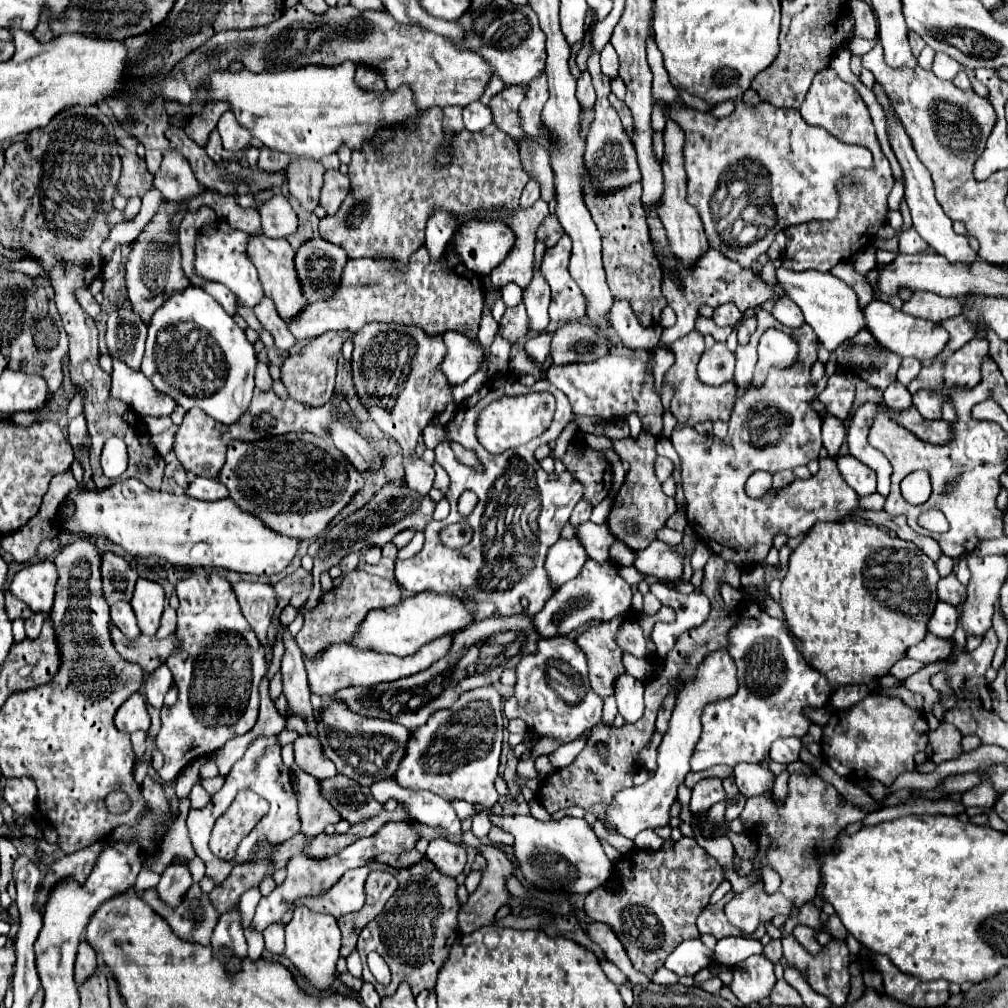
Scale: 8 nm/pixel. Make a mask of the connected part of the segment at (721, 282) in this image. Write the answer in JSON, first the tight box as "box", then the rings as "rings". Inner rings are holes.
{"box":[647,214,783,344],"rings":[[[647,214],[647,224],[649,224],[649,232],[651,232],[651,238],[653,238],[653,244],[655,248],[663,250],[665,254],[669,254],[669,260],[667,262],[671,268],[677,268],[675,274],[679,274],[679,280],[683,282],[683,286],[677,286],[677,282],[673,282],[671,276],[663,276],[663,296],[667,298],[667,304],[675,310],[677,314],[677,322],[671,326],[671,328],[665,328],[663,334],[661,334],[661,342],[663,344],[673,344],[675,340],[679,340],[681,336],[689,334],[691,330],[695,330],[695,320],[699,316],[699,308],[703,304],[707,306],[713,306],[717,308],[719,304],[725,304],[725,302],[733,302],[741,312],[745,312],[747,308],[757,308],[761,306],[763,302],[767,302],[769,298],[773,296],[783,296],[783,286],[779,286],[779,282],[775,284],[767,284],[761,274],[757,274],[755,270],[751,268],[745,268],[745,266],[739,266],[737,262],[729,260],[727,256],[723,256],[721,252],[717,250],[709,250],[707,254],[703,254],[699,258],[699,262],[693,266],[693,268],[683,268],[683,264],[679,262],[679,258],[675,258],[669,250],[669,242],[667,242],[667,236],[665,236],[665,230],[661,226],[661,220],[655,216],[655,214]]]}

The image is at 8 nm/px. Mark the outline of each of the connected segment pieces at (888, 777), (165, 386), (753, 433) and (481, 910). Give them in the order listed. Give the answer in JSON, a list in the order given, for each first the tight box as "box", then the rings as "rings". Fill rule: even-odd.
[{"box":[823,694,927,786],"rings":[[[869,694],[823,726],[823,750],[831,752],[825,760],[837,762],[835,772],[839,776],[877,778],[883,786],[891,786],[901,772],[915,770],[913,756],[927,748],[927,732],[925,716],[909,708],[901,698]]]},{"box":[141,286,257,424],"rings":[[[187,286],[181,292],[175,292],[161,308],[151,316],[147,334],[147,348],[141,364],[141,372],[153,382],[157,390],[169,394],[185,410],[201,408],[211,418],[221,424],[233,424],[247,410],[253,394],[253,374],[257,364],[257,354],[253,344],[245,338],[245,332],[235,324],[235,320],[199,286]]]},{"box":[671,308,859,570],"rings":[[[763,308],[755,310],[755,318],[755,334],[747,346],[739,346],[735,352],[737,364],[733,382],[739,386],[739,398],[731,412],[729,434],[719,440],[715,436],[701,436],[683,424],[677,424],[671,434],[671,442],[679,454],[683,470],[687,522],[713,550],[713,554],[733,562],[739,570],[763,564],[779,532],[791,538],[807,534],[815,522],[843,520],[859,508],[859,496],[847,486],[831,458],[819,460],[819,472],[809,480],[795,480],[787,488],[769,490],[759,500],[753,500],[743,490],[753,472],[765,470],[775,474],[781,470],[793,470],[817,460],[821,450],[821,418],[807,404],[815,398],[811,366],[817,362],[817,334],[807,324],[799,328],[781,326],[781,322]],[[767,328],[777,328],[799,340],[799,366],[791,366],[783,374],[769,374],[763,386],[755,390],[751,382],[757,364],[757,342]]]},{"box":[459,846,513,934],"rings":[[[479,846],[479,852],[487,860],[487,868],[481,876],[477,890],[469,896],[467,904],[459,910],[459,932],[471,934],[483,926],[493,924],[495,912],[509,900],[505,888],[505,876],[511,874],[513,862],[495,846]]]}]

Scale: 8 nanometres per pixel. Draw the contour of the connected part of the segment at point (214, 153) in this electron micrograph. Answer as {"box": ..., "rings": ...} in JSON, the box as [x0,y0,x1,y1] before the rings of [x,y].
{"box":[209,130,223,162],"rings":[[[213,130],[209,134],[209,158],[213,162],[221,162],[221,152],[223,152],[223,146],[221,146],[221,138],[219,138],[219,132]]]}

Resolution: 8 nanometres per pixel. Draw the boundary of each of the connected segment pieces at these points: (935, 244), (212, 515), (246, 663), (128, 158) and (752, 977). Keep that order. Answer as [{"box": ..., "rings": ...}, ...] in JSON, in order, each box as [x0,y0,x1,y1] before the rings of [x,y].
[{"box":[873,82,979,266],"rings":[[[875,82],[873,86],[873,94],[877,96],[877,102],[881,104],[883,112],[885,112],[885,118],[887,118],[887,138],[889,138],[889,144],[891,144],[891,150],[895,152],[895,158],[897,162],[901,164],[903,168],[903,186],[905,186],[905,202],[909,204],[911,208],[911,218],[913,218],[913,228],[919,232],[919,236],[941,256],[945,256],[949,262],[955,262],[955,264],[965,264],[965,266],[971,266],[973,262],[979,260],[977,252],[969,246],[969,240],[967,236],[959,236],[953,232],[953,222],[947,218],[947,214],[943,212],[943,208],[939,206],[935,194],[933,194],[933,180],[931,180],[931,174],[927,172],[927,168],[921,164],[921,160],[917,158],[915,150],[913,150],[913,144],[909,140],[909,136],[905,134],[899,118],[895,118],[895,112],[891,110],[891,102],[883,90],[883,86],[879,86],[879,82]]]},{"box":[63,478,299,576],"rings":[[[131,478],[101,492],[75,488],[67,496],[67,500],[75,502],[75,508],[77,508],[75,518],[63,520],[63,526],[71,530],[73,534],[85,534],[93,538],[105,536],[111,542],[123,546],[133,556],[159,556],[177,566],[217,566],[217,568],[225,568],[225,570],[233,570],[241,574],[273,576],[273,574],[281,574],[291,564],[291,560],[295,558],[299,550],[297,538],[277,534],[253,514],[239,510],[239,506],[235,506],[235,502],[231,502],[229,498],[203,502],[187,494],[175,496],[167,492],[157,492],[157,490],[147,488],[143,482]]]},{"box":[155,574,267,784],"rings":[[[211,574],[211,576],[189,576],[177,582],[177,596],[179,596],[179,608],[177,608],[177,638],[181,642],[181,648],[167,658],[167,666],[173,674],[173,680],[179,688],[179,698],[173,706],[169,706],[167,712],[161,712],[161,732],[155,740],[159,750],[165,756],[165,764],[161,770],[157,770],[157,776],[163,784],[173,782],[185,766],[191,762],[211,756],[215,750],[219,750],[227,740],[249,732],[259,714],[259,684],[267,672],[267,660],[265,660],[265,648],[257,640],[253,628],[241,614],[239,602],[235,598],[233,586],[223,576]]]},{"box":[117,148,153,198],"rings":[[[119,148],[119,156],[123,162],[123,170],[121,170],[117,192],[125,198],[133,198],[133,196],[143,198],[145,192],[153,188],[153,174],[149,174],[145,160],[135,152]]]},{"box":[731,956,773,1004],"rings":[[[749,956],[741,968],[733,970],[731,990],[743,1004],[761,1002],[771,994],[773,986],[773,964],[765,956]]]}]

